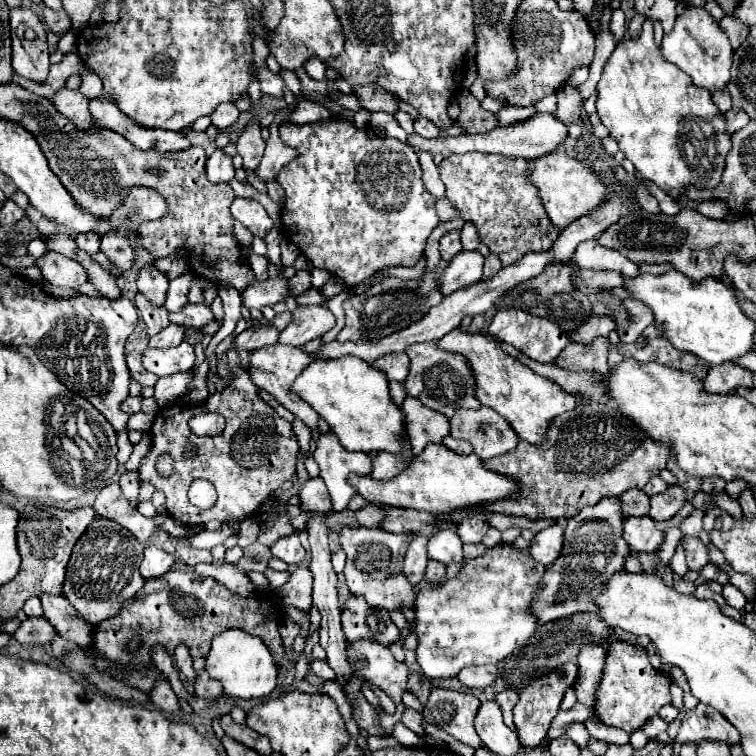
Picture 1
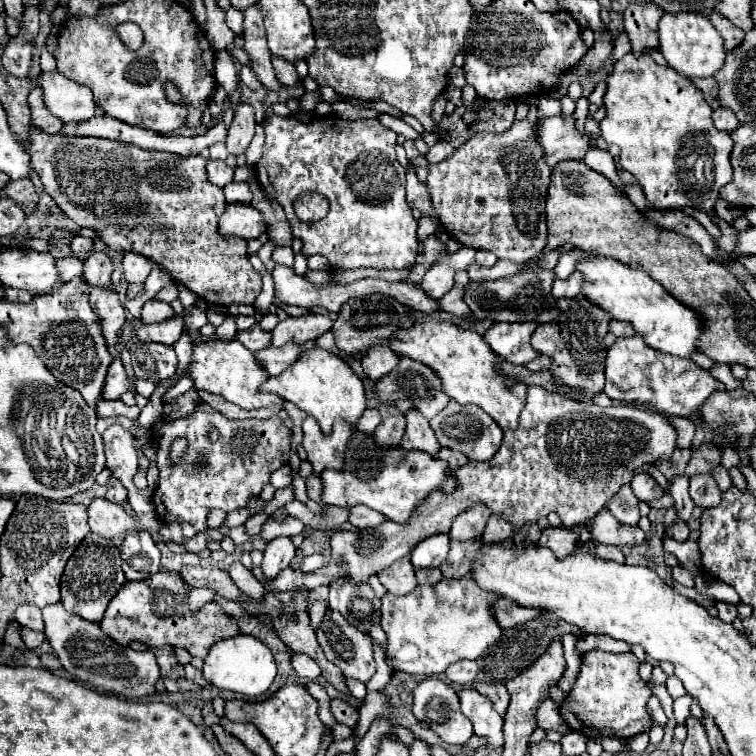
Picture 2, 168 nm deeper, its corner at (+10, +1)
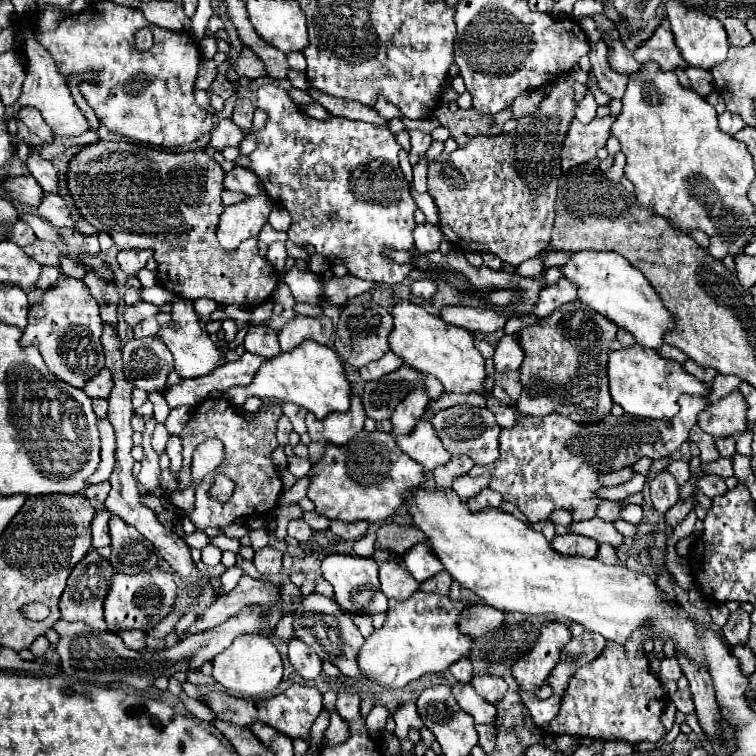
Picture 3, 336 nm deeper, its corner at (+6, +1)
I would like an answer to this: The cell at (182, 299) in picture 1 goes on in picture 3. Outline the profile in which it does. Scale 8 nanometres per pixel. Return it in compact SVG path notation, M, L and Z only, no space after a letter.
M156 284L156 286L152 286L152 288L142 288L140 298L142 298L144 302L150 302L150 304L154 304L154 306L160 306L160 304L166 304L166 302L172 300L172 292L166 290L166 288L162 288L160 284Z

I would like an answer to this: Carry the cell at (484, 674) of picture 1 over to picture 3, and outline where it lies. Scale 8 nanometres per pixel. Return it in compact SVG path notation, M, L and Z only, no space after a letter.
M460 658L458 662L454 662L454 664L450 666L450 672L452 672L452 676L454 676L458 682L462 682L462 684L468 684L468 682L472 680L472 676L474 676L474 672L472 672L472 662L470 662L468 658Z

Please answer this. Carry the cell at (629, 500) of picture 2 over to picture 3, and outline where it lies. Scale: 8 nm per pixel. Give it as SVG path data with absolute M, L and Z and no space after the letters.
M602 500L600 506L598 506L598 518L606 520L606 522L616 522L620 518L620 510L622 510L622 504L620 502Z

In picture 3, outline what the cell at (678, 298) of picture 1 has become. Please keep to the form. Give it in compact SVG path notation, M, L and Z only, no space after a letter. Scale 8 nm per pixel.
M596 250L574 252L568 262L560 266L560 272L578 286L578 298L586 306L610 318L610 322L632 334L634 342L644 348L660 348L664 342L664 332L674 328L674 316L662 306L654 288L640 274L640 270L630 266L630 262L626 262L620 254Z

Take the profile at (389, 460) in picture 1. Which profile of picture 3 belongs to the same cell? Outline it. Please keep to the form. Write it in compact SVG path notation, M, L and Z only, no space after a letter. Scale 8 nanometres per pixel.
M418 386L394 408L394 414L390 420L394 424L396 436L408 434L414 428L414 424L422 418L428 400L430 398L426 398L426 390L422 390L422 386Z

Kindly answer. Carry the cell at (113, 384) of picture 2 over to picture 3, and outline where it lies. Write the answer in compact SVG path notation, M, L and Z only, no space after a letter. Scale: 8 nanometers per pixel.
M104 368L94 378L90 378L90 382L86 382L82 390L86 390L90 398L108 398L112 386L114 386L114 380L110 378L110 370Z

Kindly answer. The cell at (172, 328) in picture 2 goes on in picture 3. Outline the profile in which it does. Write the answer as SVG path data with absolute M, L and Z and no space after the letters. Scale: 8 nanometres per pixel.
M160 312L158 316L154 316L154 318L150 318L150 320L146 318L146 320L138 322L138 326L132 328L132 330L134 330L134 336L136 336L136 338L156 336L156 332L158 332L162 326L168 326L170 320L172 320L172 316L170 316L170 314L164 314L164 312Z

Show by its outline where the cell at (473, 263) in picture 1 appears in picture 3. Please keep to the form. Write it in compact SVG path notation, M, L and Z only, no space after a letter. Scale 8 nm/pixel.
M416 280L410 284L410 294L420 300L430 300L436 292L436 284L432 280Z

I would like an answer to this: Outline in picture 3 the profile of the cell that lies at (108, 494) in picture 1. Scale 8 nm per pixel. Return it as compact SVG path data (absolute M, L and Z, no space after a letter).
M102 510L92 520L92 546L96 550L110 544L110 534L108 534L108 520L110 520L110 516L112 516L110 510Z

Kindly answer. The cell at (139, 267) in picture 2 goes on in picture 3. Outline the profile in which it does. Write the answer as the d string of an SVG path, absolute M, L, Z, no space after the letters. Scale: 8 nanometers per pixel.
M120 250L118 264L126 274L136 274L140 268L146 266L148 258L152 258L154 250Z

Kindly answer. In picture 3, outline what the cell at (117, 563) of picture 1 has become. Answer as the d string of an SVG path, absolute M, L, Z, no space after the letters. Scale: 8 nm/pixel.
M88 552L70 572L66 590L62 592L62 598L60 598L60 604L58 604L60 618L66 620L66 622L82 620L96 630L108 630L106 622L104 622L104 598L110 590L110 580L112 580L114 572L116 570L112 568L112 564L106 558L102 558L98 552Z

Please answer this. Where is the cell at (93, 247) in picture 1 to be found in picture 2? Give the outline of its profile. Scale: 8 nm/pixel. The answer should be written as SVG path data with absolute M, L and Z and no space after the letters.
M75 235L74 238L72 238L72 248L76 250L74 254L80 256L80 258L86 258L88 252L93 249L93 245L94 243L90 238L82 235Z

